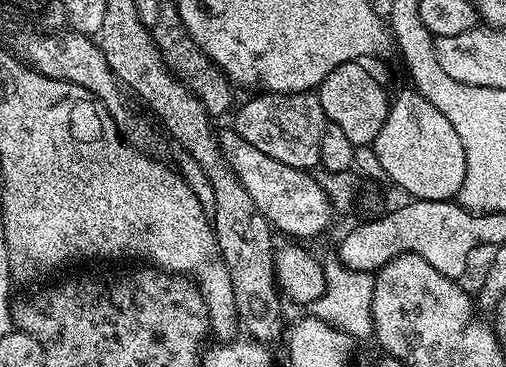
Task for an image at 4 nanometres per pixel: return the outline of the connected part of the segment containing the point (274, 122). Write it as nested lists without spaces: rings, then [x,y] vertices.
[[[315,91],[261,93],[235,111],[233,129],[250,145],[274,161],[302,171],[319,165],[321,135],[327,124],[326,115]]]

